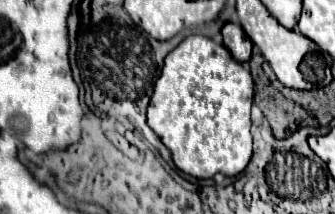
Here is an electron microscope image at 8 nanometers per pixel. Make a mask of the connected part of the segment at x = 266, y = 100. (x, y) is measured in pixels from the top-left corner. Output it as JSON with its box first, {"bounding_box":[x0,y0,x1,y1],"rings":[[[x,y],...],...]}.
{"bounding_box":[248,47,308,139],"rings":[[[254,47],[252,57],[248,61],[250,73],[252,73],[254,83],[256,83],[254,103],[262,109],[268,123],[272,123],[274,135],[278,139],[284,139],[300,127],[300,123],[308,117],[308,113],[302,107],[298,107],[294,101],[284,99],[282,93],[276,87],[272,87],[272,83],[268,81],[268,77],[262,71],[262,63],[264,63],[264,57]]]}

